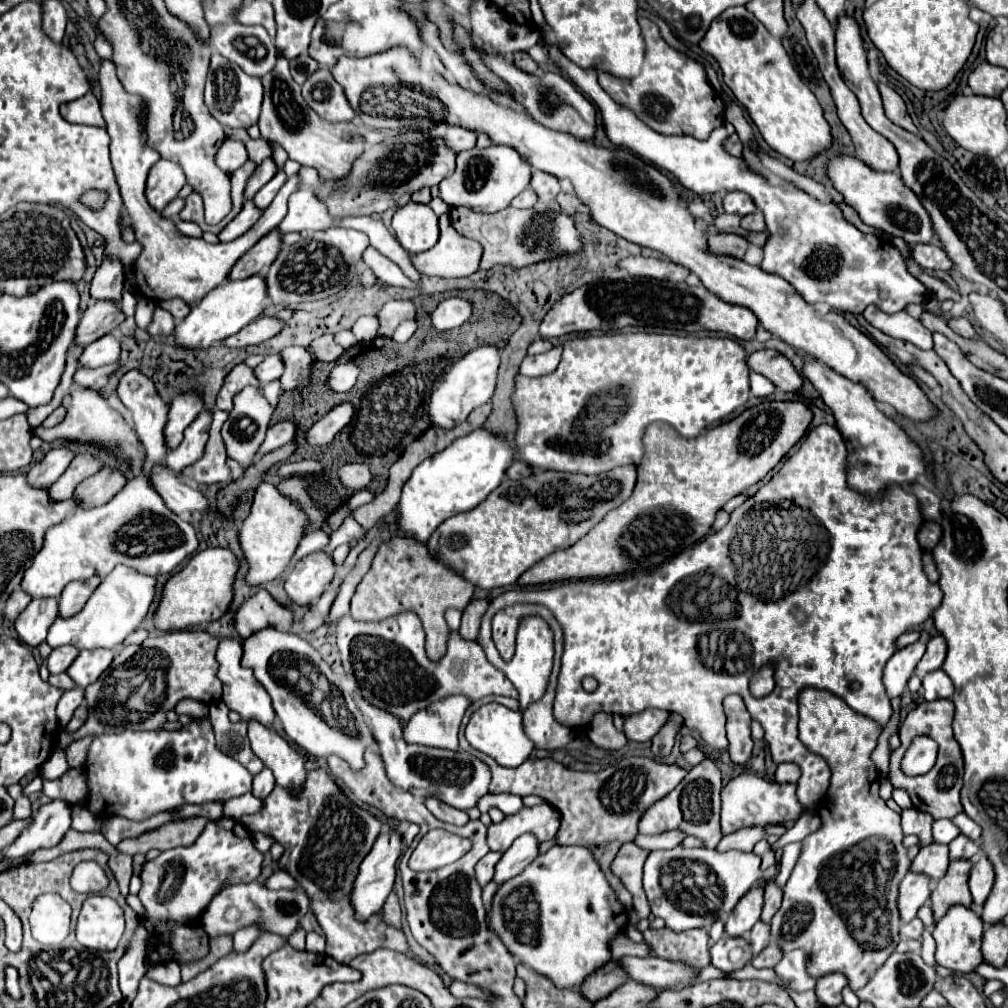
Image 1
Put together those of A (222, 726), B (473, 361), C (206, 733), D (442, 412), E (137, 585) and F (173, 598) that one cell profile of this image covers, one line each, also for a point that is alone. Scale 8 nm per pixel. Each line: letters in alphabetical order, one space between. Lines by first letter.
A
B D
C
E
F

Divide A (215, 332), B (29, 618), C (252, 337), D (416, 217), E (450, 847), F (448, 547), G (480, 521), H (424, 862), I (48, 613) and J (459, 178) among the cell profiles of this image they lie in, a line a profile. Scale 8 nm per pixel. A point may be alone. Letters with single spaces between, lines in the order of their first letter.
A
B I
C
D
E H
F G
J

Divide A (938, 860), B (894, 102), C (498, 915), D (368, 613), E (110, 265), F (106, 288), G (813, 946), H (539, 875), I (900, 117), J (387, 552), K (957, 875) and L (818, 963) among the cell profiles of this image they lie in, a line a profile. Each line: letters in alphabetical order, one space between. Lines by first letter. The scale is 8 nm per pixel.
A
B I
C H
D J
E F
G L
K

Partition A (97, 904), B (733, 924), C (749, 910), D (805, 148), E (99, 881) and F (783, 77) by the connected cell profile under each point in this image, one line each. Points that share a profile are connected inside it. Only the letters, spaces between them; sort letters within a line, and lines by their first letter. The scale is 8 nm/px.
A
B C
D F
E

